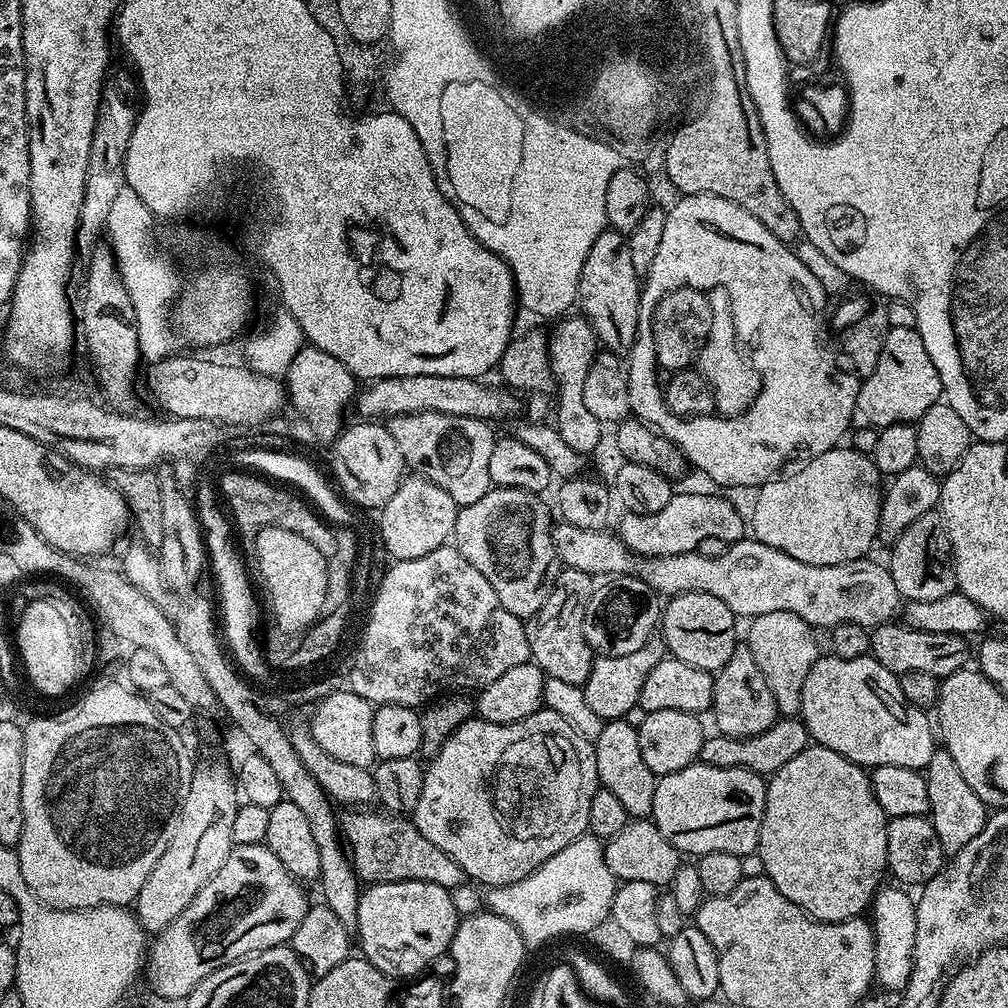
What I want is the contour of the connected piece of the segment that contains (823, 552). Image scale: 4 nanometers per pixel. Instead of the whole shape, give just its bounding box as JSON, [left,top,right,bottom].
[750,446,882,566]

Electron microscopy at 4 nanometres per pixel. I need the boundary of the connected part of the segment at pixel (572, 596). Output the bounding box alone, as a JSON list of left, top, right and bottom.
[527,567,594,686]

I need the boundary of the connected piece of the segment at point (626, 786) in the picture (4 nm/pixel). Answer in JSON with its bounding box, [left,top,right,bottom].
[594,718,658,818]

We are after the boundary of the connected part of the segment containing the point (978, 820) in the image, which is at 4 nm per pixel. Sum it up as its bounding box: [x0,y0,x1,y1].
[924,746,988,856]

